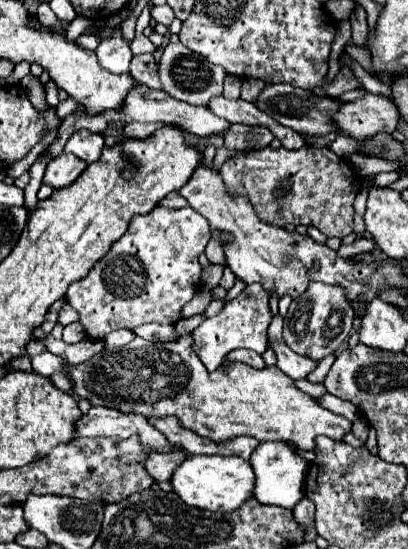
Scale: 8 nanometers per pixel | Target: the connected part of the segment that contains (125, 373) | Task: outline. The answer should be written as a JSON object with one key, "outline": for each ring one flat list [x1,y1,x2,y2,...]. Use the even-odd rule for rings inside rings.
{"outline":[[183,335,173,343,153,343,141,337,135,337,131,343,121,347,119,351,103,349,91,359,79,365,67,365,67,377,73,381,73,395,79,399,87,399,91,407,103,405,111,409,119,409,123,413,139,413,147,419,151,417,177,417,179,423,211,441,227,441,239,435,251,435,259,441,285,441,295,445,297,449,313,451,315,439,319,435,327,435,335,441,341,441,345,433,351,431,351,423,345,417,339,417,315,403,313,397,305,395,293,385,293,379,287,377,277,367,265,369,249,369,243,363,221,365,215,373,207,373,201,365,195,351,191,351,191,335]]}

